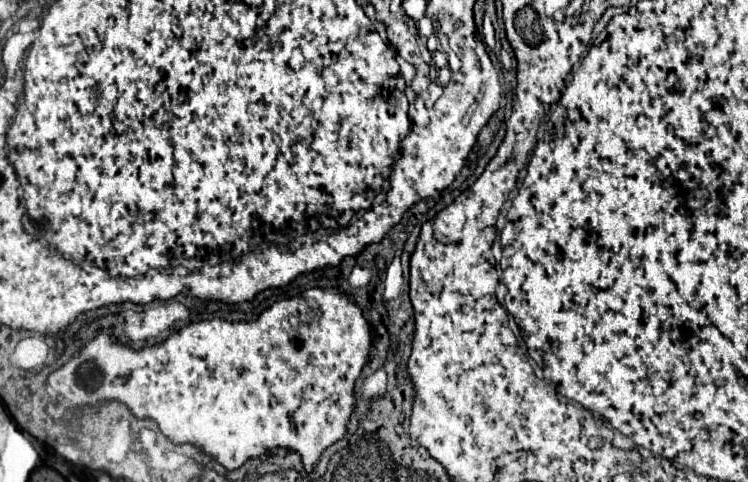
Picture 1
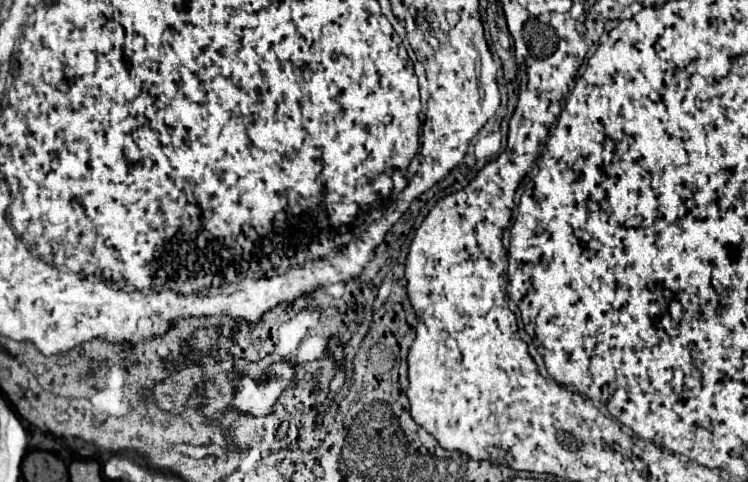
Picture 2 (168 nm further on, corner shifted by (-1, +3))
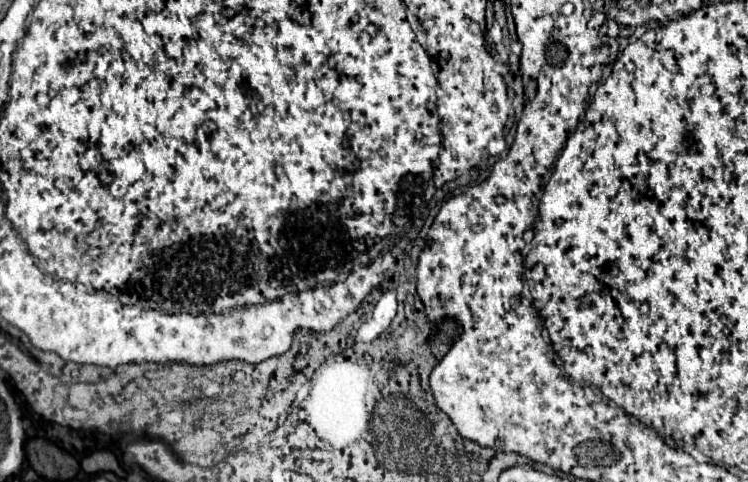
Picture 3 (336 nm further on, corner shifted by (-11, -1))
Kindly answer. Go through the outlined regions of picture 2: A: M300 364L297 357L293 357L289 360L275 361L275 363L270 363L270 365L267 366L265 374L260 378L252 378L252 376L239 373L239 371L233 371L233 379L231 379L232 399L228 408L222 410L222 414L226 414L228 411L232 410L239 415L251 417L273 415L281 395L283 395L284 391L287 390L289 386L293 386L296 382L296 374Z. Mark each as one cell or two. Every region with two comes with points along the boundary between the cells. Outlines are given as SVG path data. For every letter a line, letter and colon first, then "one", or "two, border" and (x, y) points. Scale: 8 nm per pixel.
A: one

